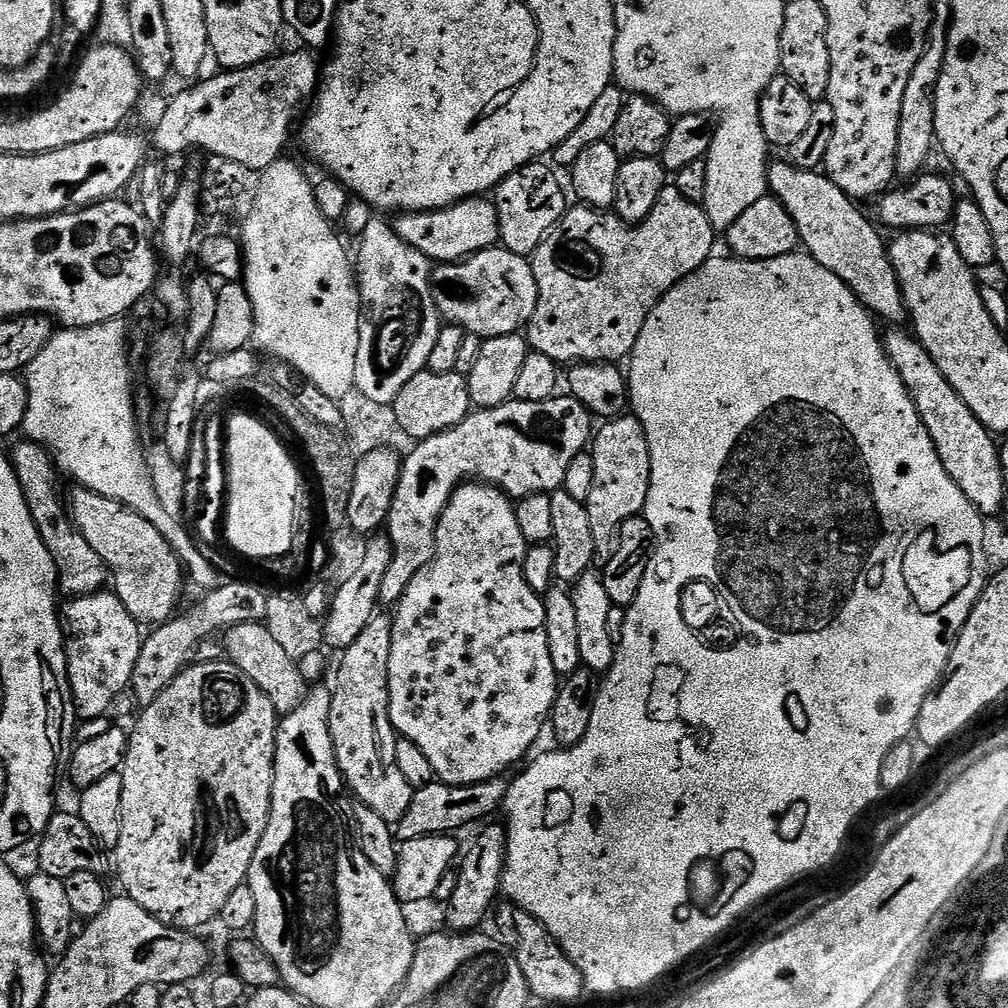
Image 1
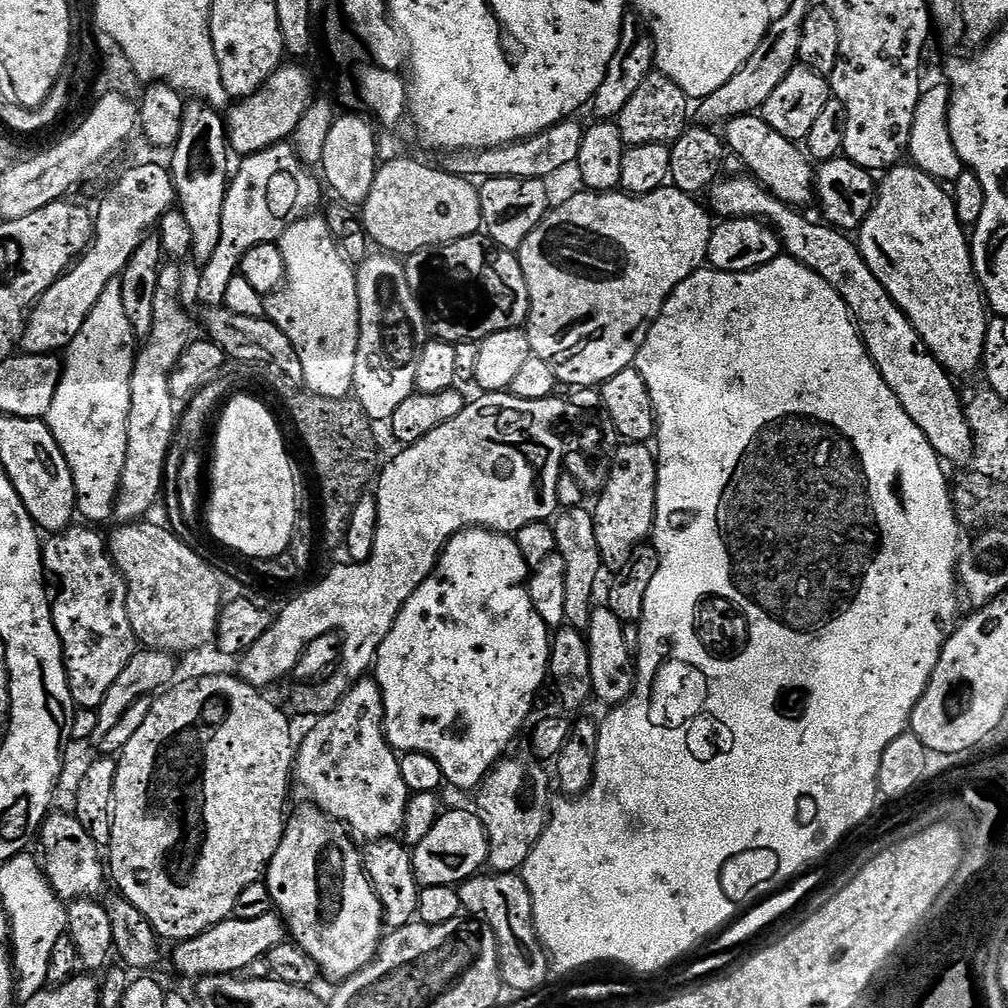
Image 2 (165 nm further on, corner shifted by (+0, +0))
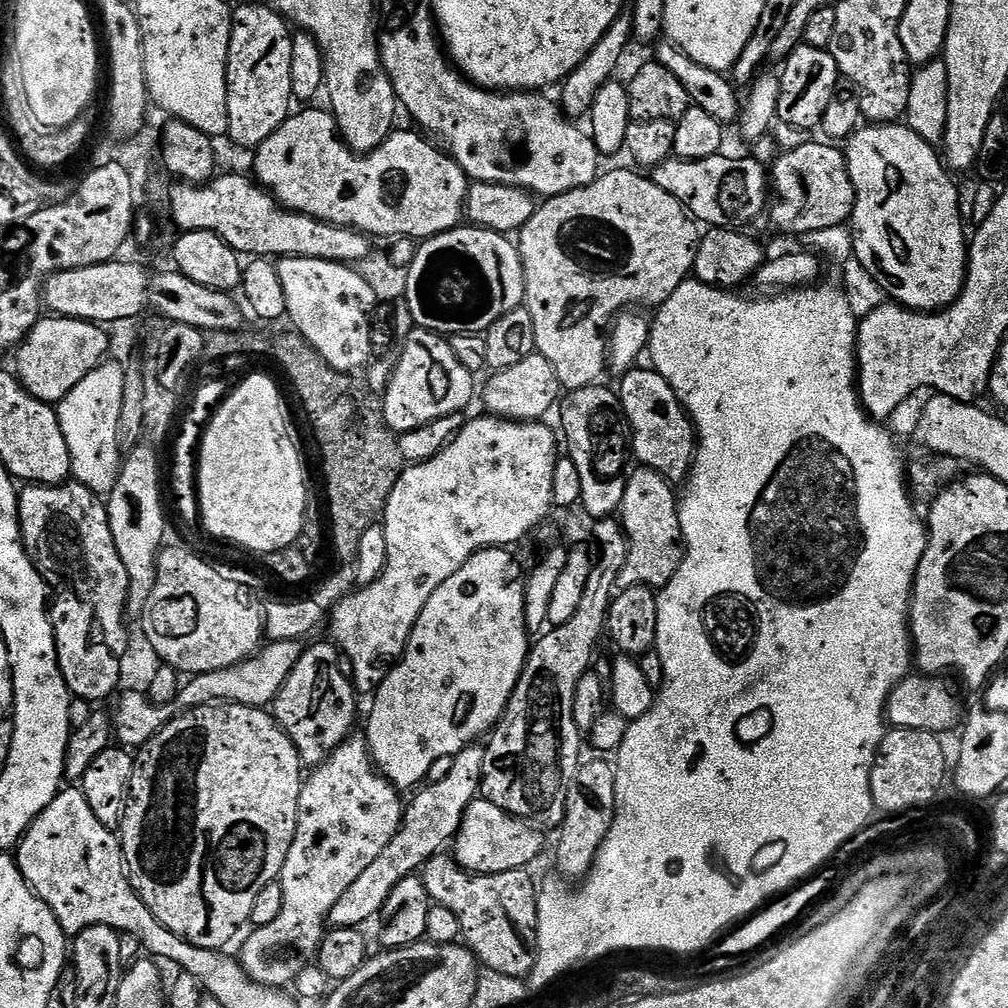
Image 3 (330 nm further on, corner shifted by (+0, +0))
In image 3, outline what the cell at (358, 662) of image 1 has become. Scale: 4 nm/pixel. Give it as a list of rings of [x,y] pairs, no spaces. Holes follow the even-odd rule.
[[[353,734],[343,740],[313,772],[316,773],[309,780],[307,777],[300,789],[294,842],[278,877],[278,883],[282,886],[282,914],[278,914],[270,926],[256,928],[248,940],[248,948],[238,953],[245,974],[256,984],[265,984],[268,988],[283,989],[291,985],[302,970],[317,959],[326,937],[324,923],[329,923],[334,906],[338,906],[342,894],[354,886],[362,870],[366,870],[366,866],[370,866],[370,862],[374,862],[374,858],[378,858],[386,846],[390,846],[390,838],[394,838],[400,821],[404,819],[405,805],[402,800],[400,804],[401,793],[380,775],[372,763],[368,742],[363,735]]]

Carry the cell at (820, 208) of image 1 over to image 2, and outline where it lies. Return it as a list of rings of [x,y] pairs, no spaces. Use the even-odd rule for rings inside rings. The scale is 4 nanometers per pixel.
[[[763,115],[735,116],[722,128],[722,137],[727,151],[732,152],[745,164],[747,171],[784,204],[805,206],[814,200],[814,164],[805,149],[797,141],[782,138],[764,121]]]

